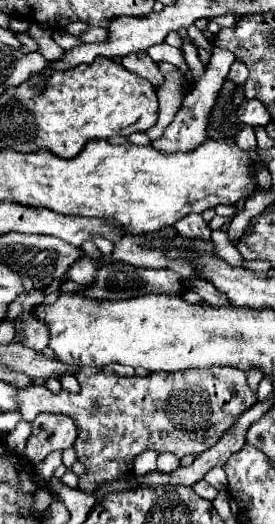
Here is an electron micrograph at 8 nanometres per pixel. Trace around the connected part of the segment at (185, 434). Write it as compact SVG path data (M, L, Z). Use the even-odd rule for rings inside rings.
M80 367L76 379L80 383L78 393L60 391L54 395L44 385L18 389L18 407L24 421L34 421L42 411L76 419L80 435L74 449L78 461L88 469L78 483L84 493L92 493L96 483L128 475L134 457L148 449L170 451L176 457L204 453L256 403L256 393L246 383L246 371L236 367L184 369L168 375L158 371L146 377L118 377L110 367Z

